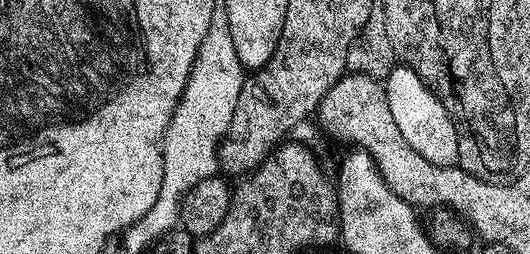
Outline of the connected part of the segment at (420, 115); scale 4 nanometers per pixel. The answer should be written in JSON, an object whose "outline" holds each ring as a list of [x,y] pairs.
{"outline":[[[396,65],[386,76],[384,86],[392,118],[402,134],[412,137],[415,151],[441,167],[455,166],[458,161],[458,128],[425,81],[412,67]]]}

